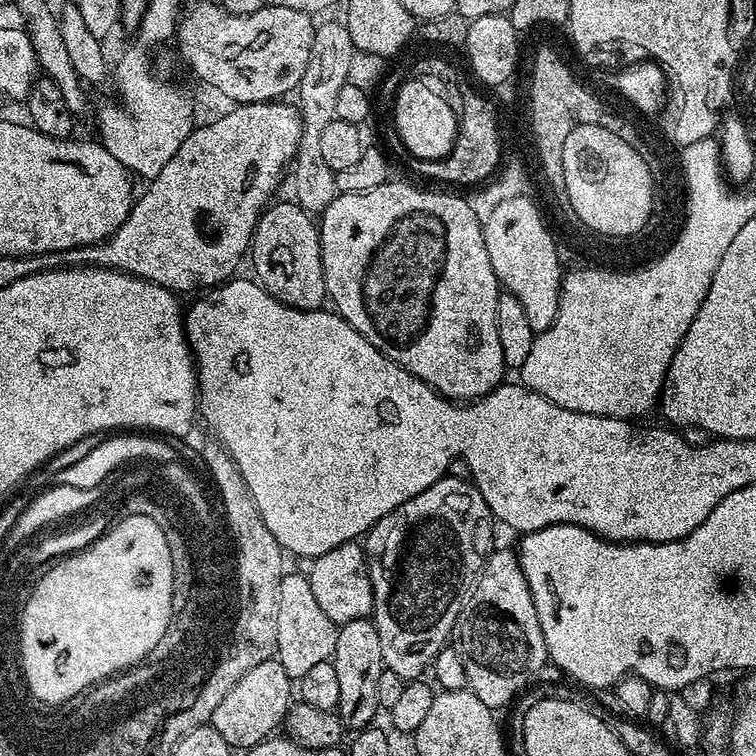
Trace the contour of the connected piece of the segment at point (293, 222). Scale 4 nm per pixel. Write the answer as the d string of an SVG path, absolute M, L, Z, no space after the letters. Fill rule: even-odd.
M295 202L276 203L269 203L268 207L261 212L260 221L256 224L256 233L252 236L250 261L252 260L252 268L256 271L255 279L275 300L282 302L288 308L297 308L307 312L323 309L328 291L322 270L320 230L317 221Z

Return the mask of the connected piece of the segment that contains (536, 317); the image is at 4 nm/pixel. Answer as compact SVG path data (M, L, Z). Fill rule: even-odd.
M508 200L508 204L500 204L500 208L496 208L496 212L482 224L482 227L486 254L490 254L490 266L494 266L494 274L500 280L501 289L518 298L518 302L522 302L533 333L544 332L552 325L558 314L556 256L552 256L552 244L548 244L548 236L544 236L544 228L540 228L540 220L536 220L536 212L532 212L532 204L524 204L524 200Z

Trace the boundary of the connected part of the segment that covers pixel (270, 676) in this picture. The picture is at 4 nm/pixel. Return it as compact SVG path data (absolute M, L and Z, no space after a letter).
M273 658L262 662L262 666L254 666L254 670L247 672L238 686L234 686L234 690L222 698L218 710L214 710L211 725L222 734L232 750L247 750L269 739L277 731L275 728L283 725L293 700L293 677L288 676L279 660Z

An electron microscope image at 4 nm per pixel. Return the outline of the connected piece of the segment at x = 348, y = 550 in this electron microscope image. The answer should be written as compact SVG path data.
M359 543L334 546L334 550L326 550L326 554L315 557L311 564L312 569L307 569L306 572L310 590L314 590L318 606L326 610L326 618L330 618L339 626L371 617L372 583L368 577L368 563L364 557L364 550Z

